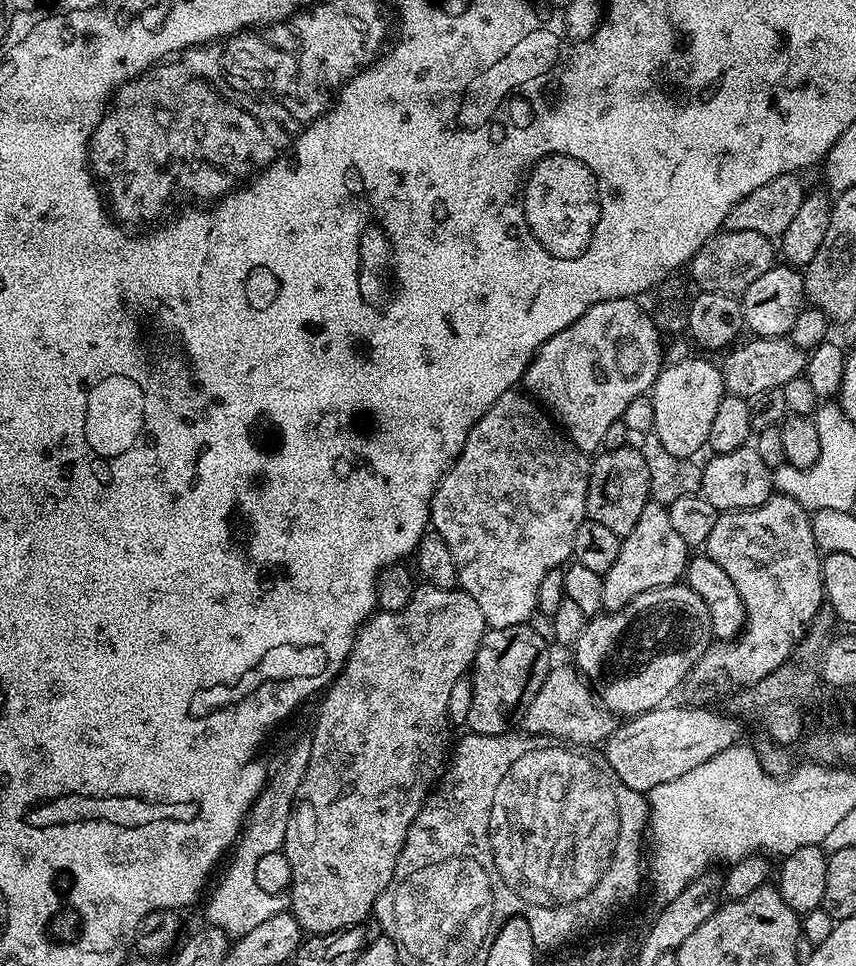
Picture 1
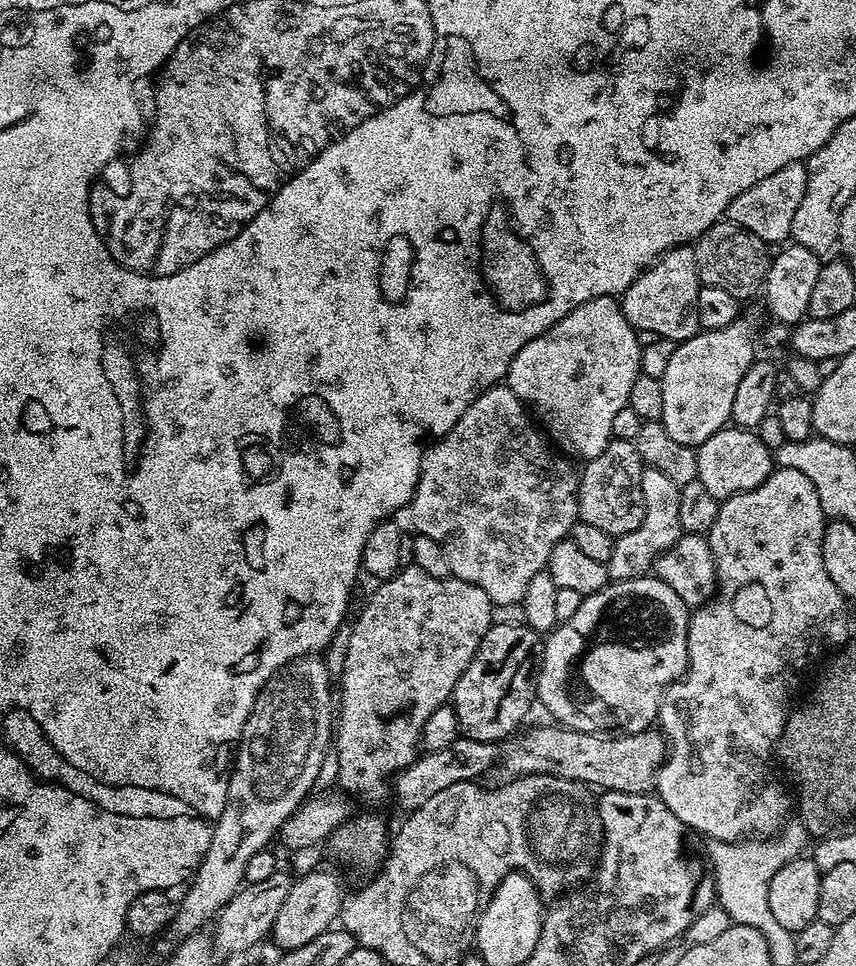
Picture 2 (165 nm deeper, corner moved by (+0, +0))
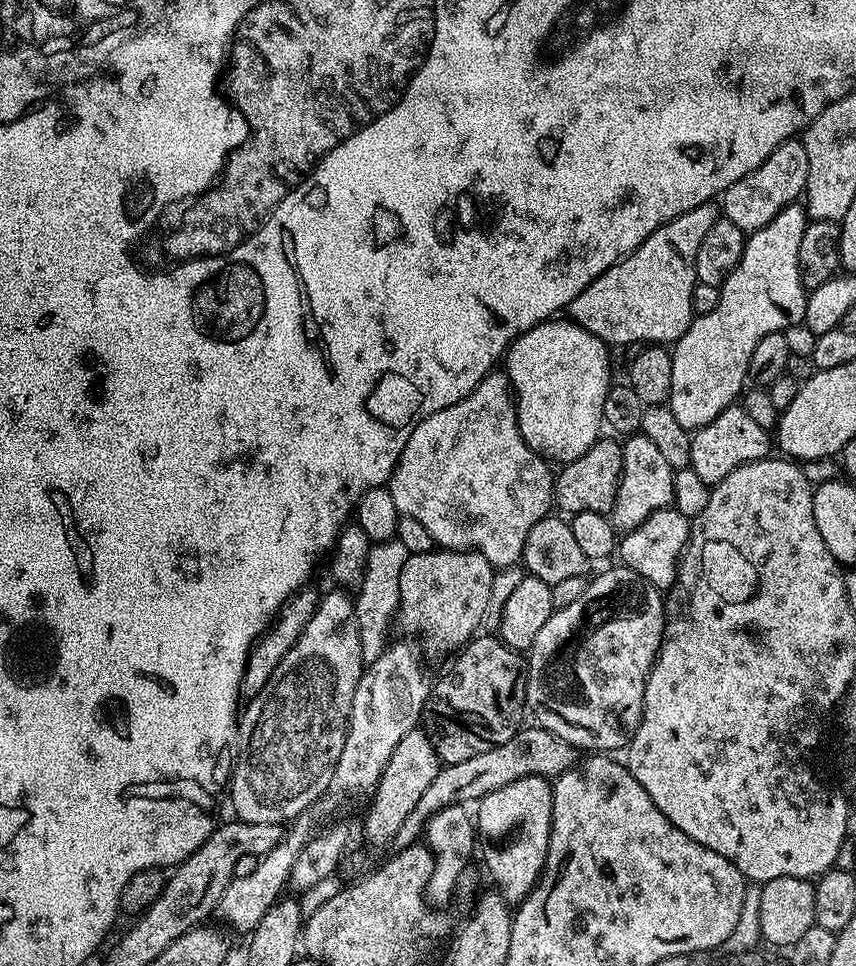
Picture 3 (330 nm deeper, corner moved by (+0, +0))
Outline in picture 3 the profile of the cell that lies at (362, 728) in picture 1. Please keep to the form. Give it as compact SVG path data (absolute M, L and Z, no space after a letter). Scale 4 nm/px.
M437 547L431 552L409 554L399 579L398 624L400 622L408 632L420 632L425 646L430 651L455 653L481 631L480 623L483 622L484 615L492 604L492 587L496 584L495 575L497 576L497 573L492 563L481 552L471 550L458 552L454 548Z

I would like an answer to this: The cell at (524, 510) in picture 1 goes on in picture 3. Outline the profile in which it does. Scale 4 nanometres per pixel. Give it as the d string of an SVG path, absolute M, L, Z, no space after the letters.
M493 370L482 378L482 382L478 382L478 386L472 393L466 398L462 398L462 402L438 410L434 414L430 414L430 418L418 422L414 434L410 434L410 442L406 442L406 446L402 450L400 460L397 462L395 470L392 471L392 479L388 481L386 487L390 490L390 494L394 498L394 506L398 506L400 515L409 516L417 522L422 522L422 526L426 526L426 530L430 533L433 545L442 548L454 548L458 552L469 550L481 552L492 563L493 569L501 570L500 568L508 568L515 560L517 563L523 557L526 534L530 534L534 525L553 511L554 472L553 469L548 468L551 468L549 461L545 460L539 452L530 450L530 446L526 446L526 442L518 430L516 402L507 375L503 371Z

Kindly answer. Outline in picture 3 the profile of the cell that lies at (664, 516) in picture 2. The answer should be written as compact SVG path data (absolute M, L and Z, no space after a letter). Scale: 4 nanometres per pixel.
M633 434L622 444L622 474L616 501L610 513L617 533L632 532L658 510L669 507L674 498L674 470L658 451L658 446L643 434Z

